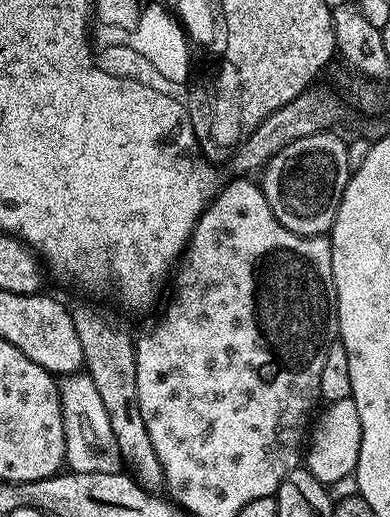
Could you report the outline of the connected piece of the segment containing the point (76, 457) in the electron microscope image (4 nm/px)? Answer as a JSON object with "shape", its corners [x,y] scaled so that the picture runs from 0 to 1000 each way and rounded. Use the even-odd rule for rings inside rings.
{"shape":[[[203,720],[174,725],[151,739],[159,772],[159,807],[169,834],[164,888],[172,905],[190,915],[305,915],[313,907],[303,855],[272,803],[272,785],[251,764],[251,749],[223,723]]]}

